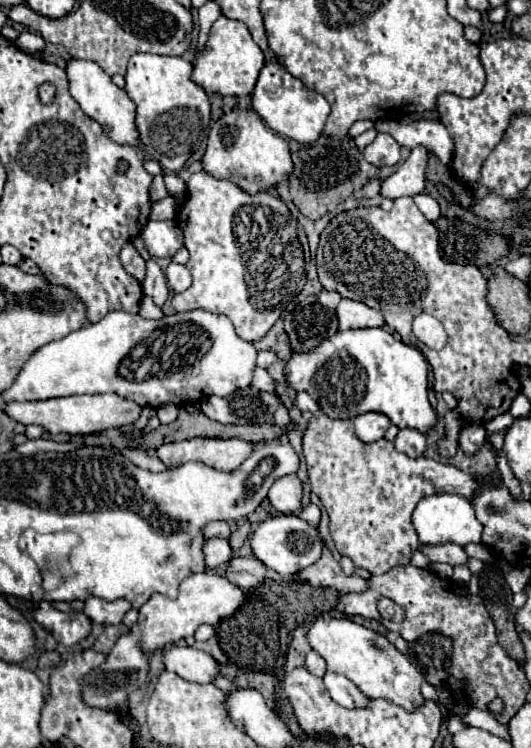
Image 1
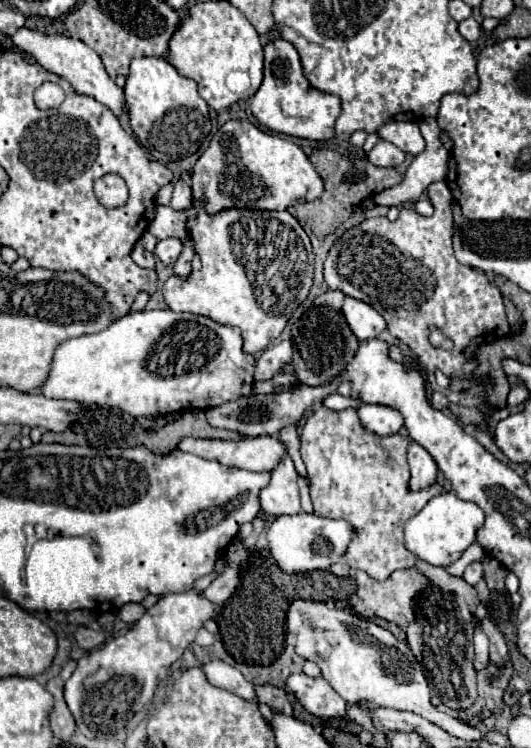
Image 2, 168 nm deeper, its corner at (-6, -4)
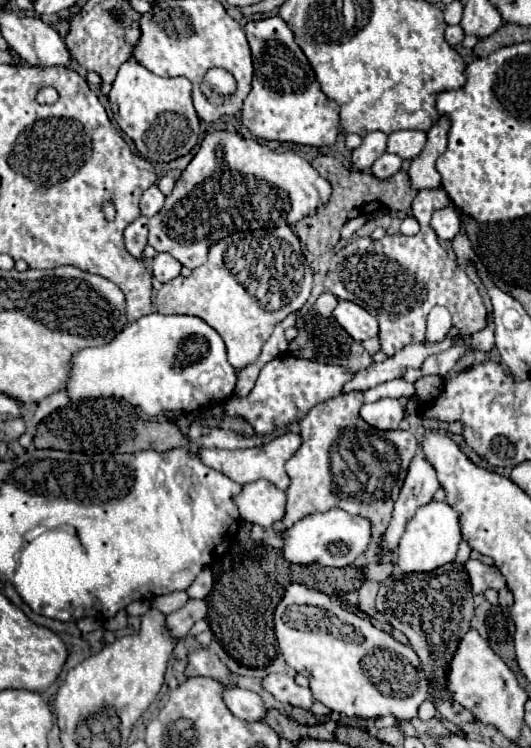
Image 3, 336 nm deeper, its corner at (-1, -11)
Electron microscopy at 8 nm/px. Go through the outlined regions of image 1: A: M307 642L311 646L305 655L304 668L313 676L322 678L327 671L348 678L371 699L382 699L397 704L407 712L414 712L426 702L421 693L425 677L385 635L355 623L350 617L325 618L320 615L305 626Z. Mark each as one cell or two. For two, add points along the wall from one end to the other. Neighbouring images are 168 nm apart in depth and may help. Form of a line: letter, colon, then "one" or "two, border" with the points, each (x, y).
A: two, border (311, 649), (322, 659), (327, 670)

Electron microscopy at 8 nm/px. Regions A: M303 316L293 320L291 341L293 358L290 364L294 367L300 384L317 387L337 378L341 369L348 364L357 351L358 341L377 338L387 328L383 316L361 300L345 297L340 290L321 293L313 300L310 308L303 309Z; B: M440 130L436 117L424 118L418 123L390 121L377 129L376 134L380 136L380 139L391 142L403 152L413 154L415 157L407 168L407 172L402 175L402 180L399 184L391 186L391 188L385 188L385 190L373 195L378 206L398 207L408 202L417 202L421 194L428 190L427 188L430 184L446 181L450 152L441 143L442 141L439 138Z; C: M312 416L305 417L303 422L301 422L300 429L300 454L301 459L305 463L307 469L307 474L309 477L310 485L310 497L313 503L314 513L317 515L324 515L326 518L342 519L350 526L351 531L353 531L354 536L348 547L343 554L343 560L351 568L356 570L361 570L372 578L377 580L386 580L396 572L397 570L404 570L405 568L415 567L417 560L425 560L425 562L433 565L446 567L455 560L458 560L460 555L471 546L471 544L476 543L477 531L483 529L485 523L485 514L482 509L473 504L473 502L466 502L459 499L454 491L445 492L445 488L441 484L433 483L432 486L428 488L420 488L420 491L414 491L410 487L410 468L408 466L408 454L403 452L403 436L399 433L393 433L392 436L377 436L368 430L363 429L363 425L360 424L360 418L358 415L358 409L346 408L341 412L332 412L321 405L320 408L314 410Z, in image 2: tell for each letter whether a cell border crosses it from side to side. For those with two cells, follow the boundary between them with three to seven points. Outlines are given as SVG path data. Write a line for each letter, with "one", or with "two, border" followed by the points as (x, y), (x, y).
A: two, border (346, 297), (342, 302), (341, 311), (357, 341)
B: two, border (418, 123), (424, 145), (422, 150), (414, 156)
C: two, border (445, 492), (434, 495), (404, 524), (404, 545), (418, 558)

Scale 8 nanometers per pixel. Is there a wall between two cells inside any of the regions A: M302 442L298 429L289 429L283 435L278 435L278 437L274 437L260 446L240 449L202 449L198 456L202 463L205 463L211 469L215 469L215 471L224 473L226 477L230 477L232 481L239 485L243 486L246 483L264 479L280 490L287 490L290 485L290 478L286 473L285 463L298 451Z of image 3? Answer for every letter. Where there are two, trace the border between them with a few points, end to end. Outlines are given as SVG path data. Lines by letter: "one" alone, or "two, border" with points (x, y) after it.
A: one

